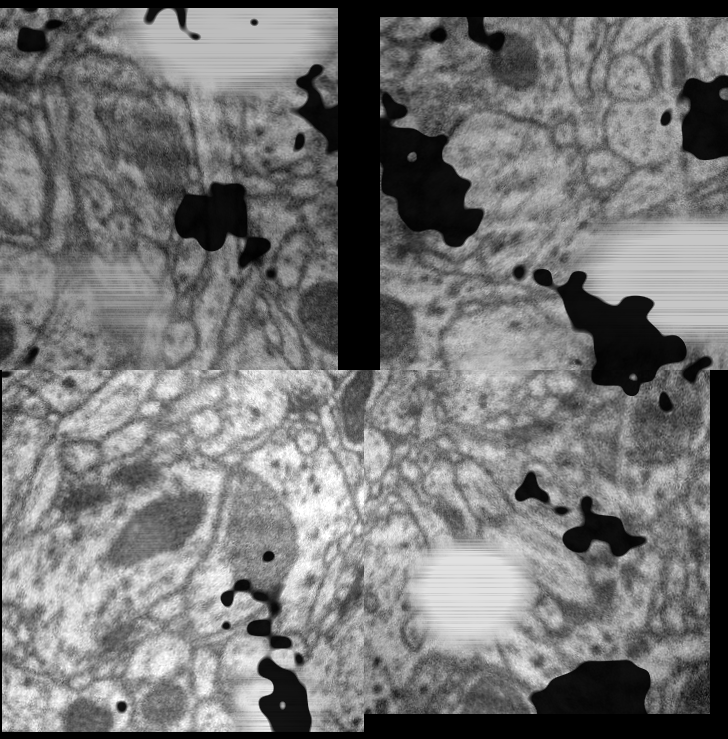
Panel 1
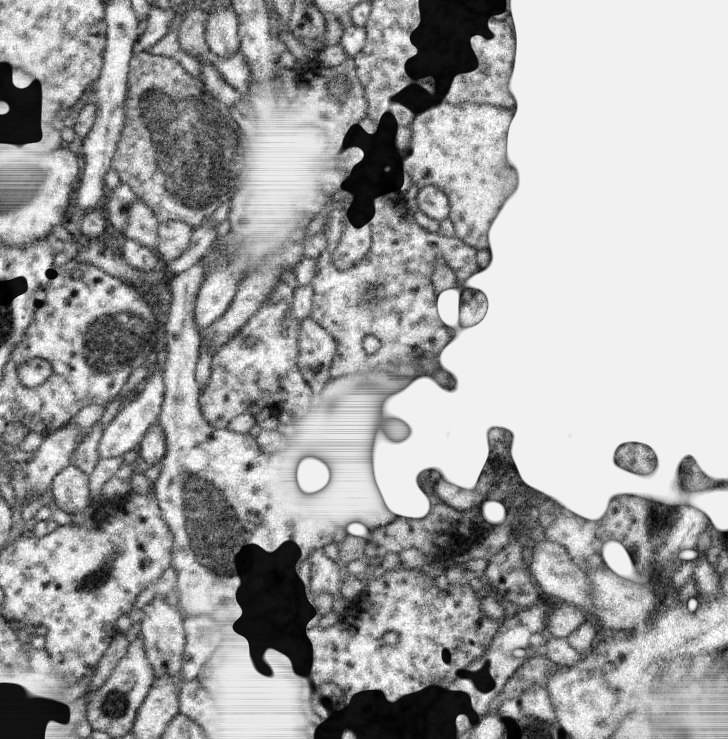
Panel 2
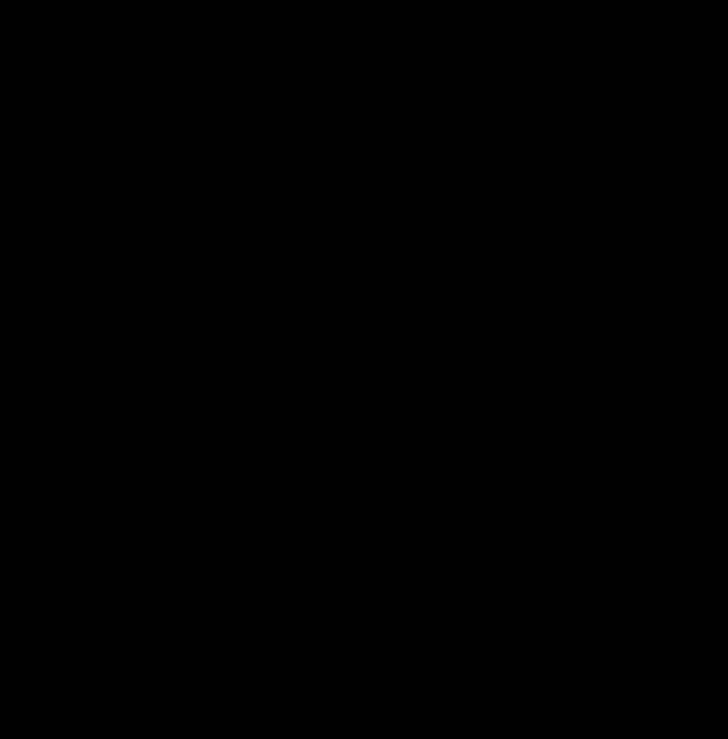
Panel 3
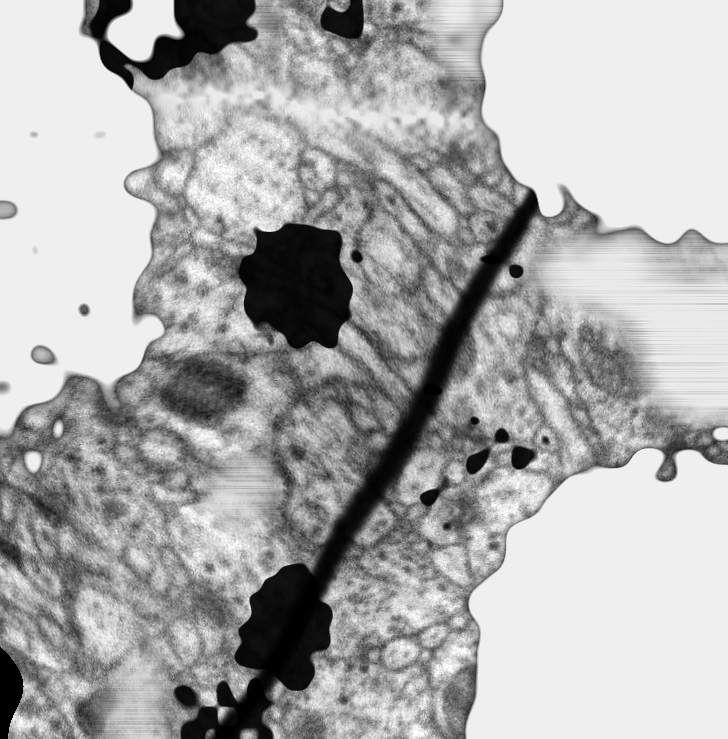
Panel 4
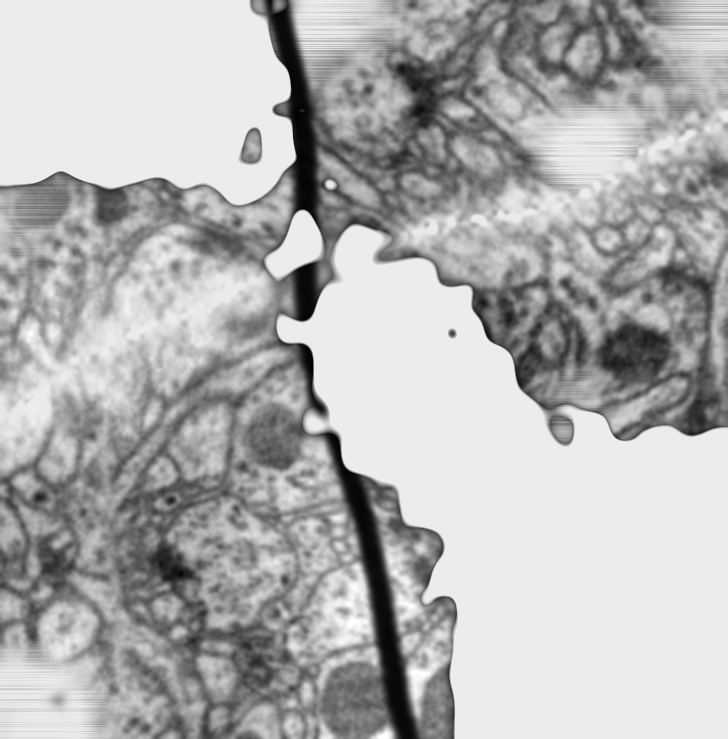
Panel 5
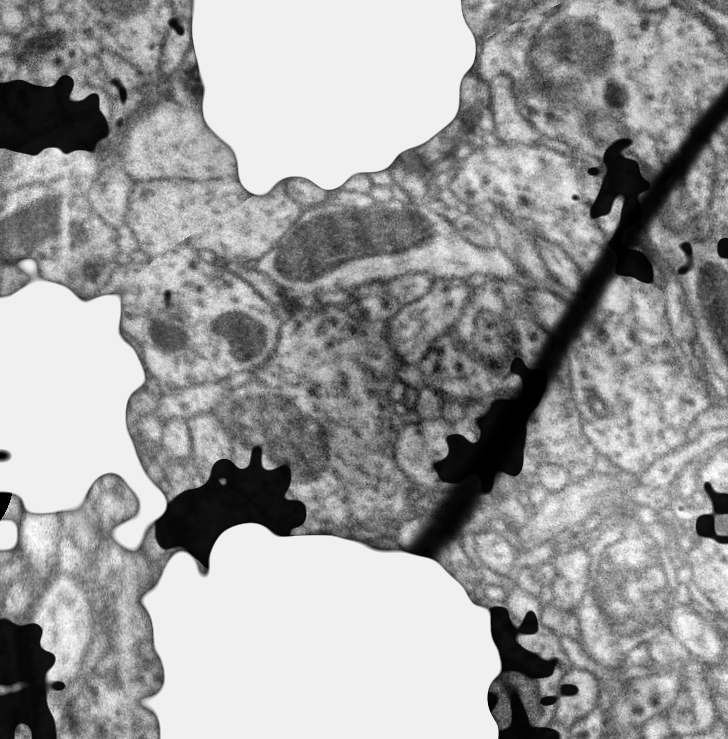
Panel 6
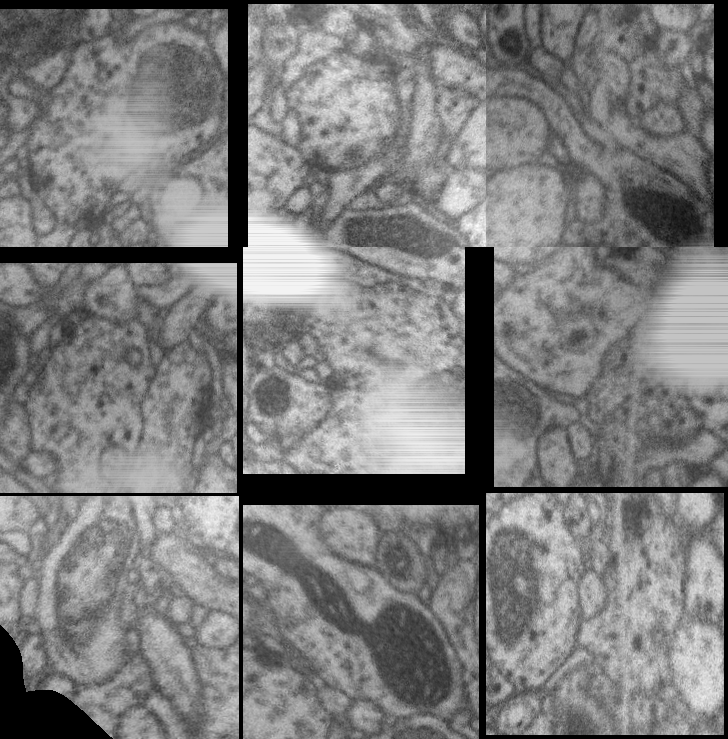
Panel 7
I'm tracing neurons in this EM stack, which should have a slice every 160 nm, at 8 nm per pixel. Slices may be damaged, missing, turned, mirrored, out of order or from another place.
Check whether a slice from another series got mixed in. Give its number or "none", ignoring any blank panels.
none

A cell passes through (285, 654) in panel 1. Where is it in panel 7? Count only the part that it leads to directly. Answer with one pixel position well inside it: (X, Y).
(365, 718)

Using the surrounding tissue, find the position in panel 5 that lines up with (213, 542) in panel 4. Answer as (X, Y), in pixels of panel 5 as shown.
(201, 537)

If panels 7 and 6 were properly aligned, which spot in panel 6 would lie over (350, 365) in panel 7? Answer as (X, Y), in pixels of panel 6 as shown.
(378, 406)

